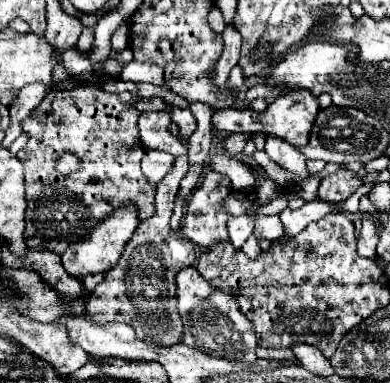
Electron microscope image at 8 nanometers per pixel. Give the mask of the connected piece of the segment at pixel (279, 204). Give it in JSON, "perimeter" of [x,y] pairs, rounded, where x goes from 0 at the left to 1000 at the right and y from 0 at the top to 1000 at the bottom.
{"perimeter":[[[710,517],[682,538],[664,538],[656,559],[715,561],[736,543],[738,525],[731,517]]]}

